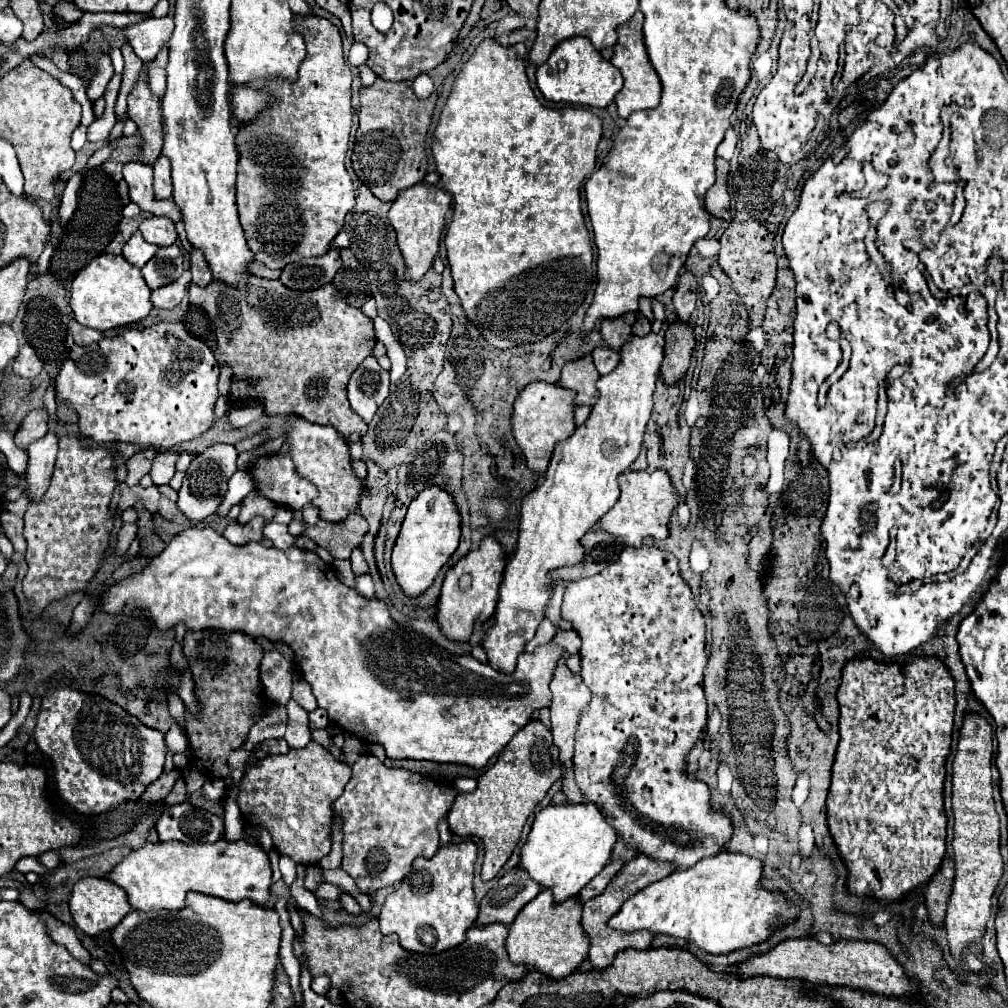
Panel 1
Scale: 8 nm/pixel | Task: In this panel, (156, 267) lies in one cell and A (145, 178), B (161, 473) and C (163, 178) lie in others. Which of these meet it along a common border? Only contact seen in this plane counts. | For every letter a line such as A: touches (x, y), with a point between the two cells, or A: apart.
A: apart
B: apart
C: apart

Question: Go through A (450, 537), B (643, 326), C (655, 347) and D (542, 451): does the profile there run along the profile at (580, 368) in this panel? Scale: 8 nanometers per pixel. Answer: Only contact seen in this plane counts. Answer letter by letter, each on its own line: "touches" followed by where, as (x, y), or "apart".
A: apart
B: apart
C: touches (597, 390)
D: touches (570, 389)

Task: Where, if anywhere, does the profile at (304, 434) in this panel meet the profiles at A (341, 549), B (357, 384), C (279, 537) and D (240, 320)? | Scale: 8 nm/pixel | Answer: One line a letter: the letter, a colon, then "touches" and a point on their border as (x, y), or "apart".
A: touches (339, 522)
B: apart
C: apart
D: touches (323, 424)

